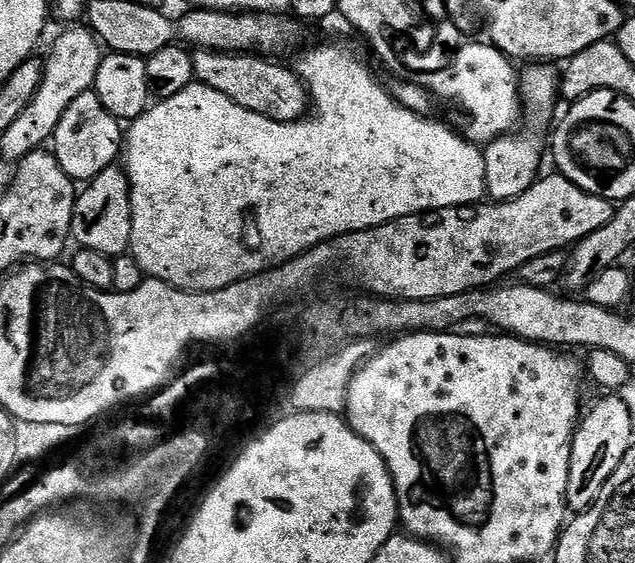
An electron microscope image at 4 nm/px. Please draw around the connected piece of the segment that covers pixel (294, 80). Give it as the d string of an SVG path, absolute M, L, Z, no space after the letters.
M200 48L193 53L194 78L200 85L211 88L211 93L221 99L230 100L249 112L266 116L276 122L301 120L307 115L312 101L306 85L298 78L293 67L273 64L273 59L262 54L243 54L240 52L214 52L210 48Z

